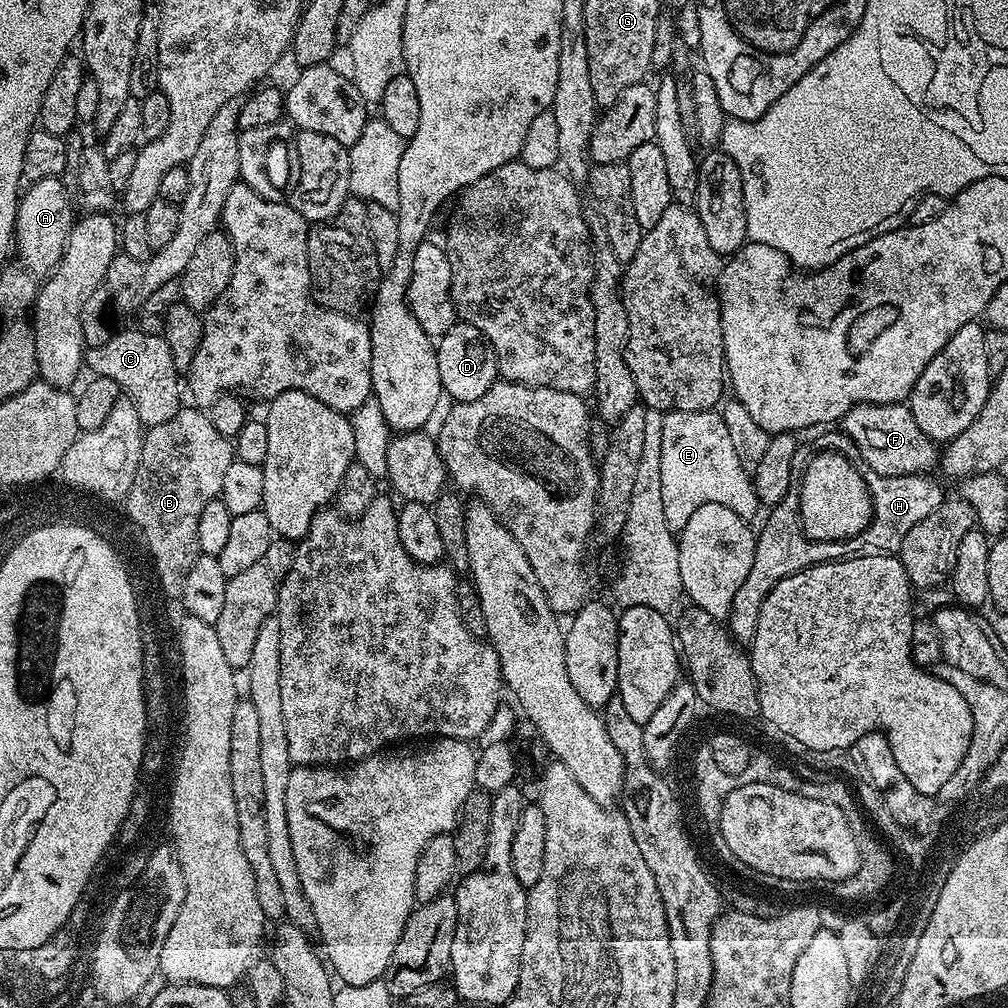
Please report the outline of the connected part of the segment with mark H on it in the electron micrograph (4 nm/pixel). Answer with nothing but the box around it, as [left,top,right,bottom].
[726,470,946,646]

